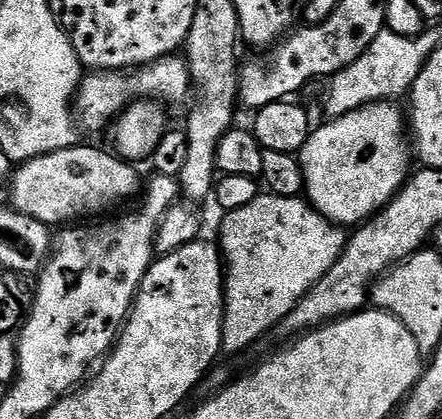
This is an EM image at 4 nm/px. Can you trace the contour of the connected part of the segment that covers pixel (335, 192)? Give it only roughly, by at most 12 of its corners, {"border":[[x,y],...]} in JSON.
{"border":[[376,102],[310,133],[304,197],[356,228],[410,177],[403,110]]}

